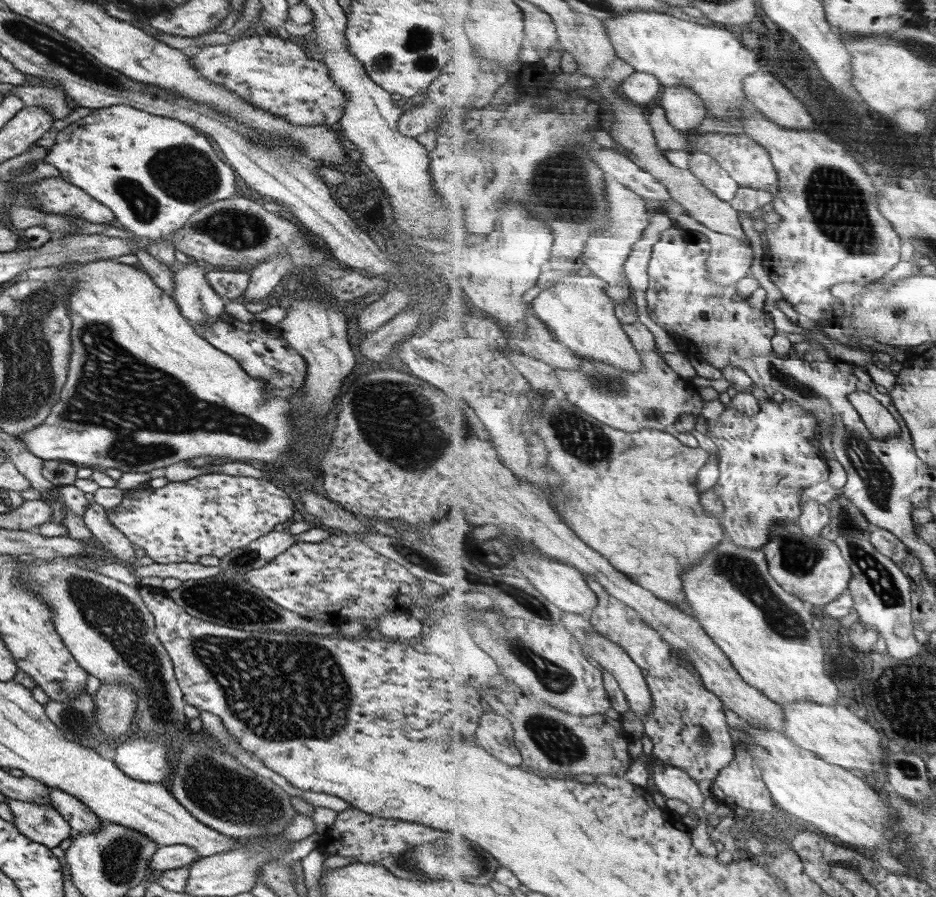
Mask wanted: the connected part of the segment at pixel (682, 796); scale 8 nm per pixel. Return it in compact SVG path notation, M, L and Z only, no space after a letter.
M649 736L641 738L643 753L652 764L652 779L664 798L677 798L686 802L691 810L703 808L706 796L701 792L699 784L683 768L671 766L667 762L659 760L654 755L653 742Z

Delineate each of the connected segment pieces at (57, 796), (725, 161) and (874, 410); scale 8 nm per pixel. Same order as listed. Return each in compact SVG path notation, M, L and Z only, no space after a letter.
M47 787L50 804L67 821L71 830L90 833L99 828L101 820L90 811L88 806L62 790Z
M721 132L701 134L694 150L713 156L719 166L723 167L740 184L741 187L761 189L775 195L780 191L778 171L775 170L767 147L761 146L749 134L732 135Z
M855 390L847 398L855 406L863 424L867 426L867 430L871 432L871 436L876 440L886 440L886 438L897 436L902 431L902 426L891 414L891 411L871 394Z

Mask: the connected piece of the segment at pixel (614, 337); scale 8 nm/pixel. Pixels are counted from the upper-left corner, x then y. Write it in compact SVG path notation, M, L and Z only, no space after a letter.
M592 274L563 277L548 289L543 289L531 302L536 314L555 335L555 339L573 349L576 354L600 360L621 370L638 372L644 368L644 358L627 336L621 319L615 314L613 298L607 294L608 282Z

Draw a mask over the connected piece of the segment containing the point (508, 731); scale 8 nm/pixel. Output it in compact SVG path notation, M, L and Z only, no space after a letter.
M490 708L482 716L476 734L477 742L495 758L511 766L524 767L524 758L514 739L511 721Z

